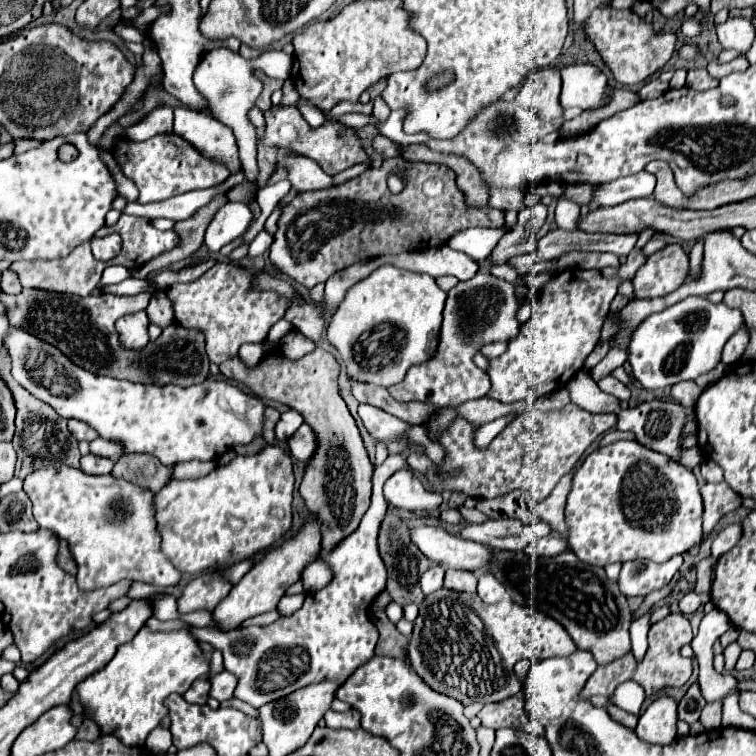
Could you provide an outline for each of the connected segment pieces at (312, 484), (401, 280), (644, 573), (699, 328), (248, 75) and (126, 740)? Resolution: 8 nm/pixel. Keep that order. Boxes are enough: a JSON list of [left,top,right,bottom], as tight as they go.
[[220,350,374,550],[328,264,446,388],[618,556,682,598],[628,296,744,390],[194,48,262,184],[76,626,210,746]]

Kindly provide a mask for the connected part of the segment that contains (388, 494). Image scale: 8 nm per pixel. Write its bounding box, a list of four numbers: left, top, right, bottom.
[384,468,442,510]

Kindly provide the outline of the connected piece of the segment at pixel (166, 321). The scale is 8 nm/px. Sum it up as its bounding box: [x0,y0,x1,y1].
[146,290,174,328]

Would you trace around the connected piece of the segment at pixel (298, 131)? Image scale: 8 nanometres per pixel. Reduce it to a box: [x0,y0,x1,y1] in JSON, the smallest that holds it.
[262,106,370,174]

